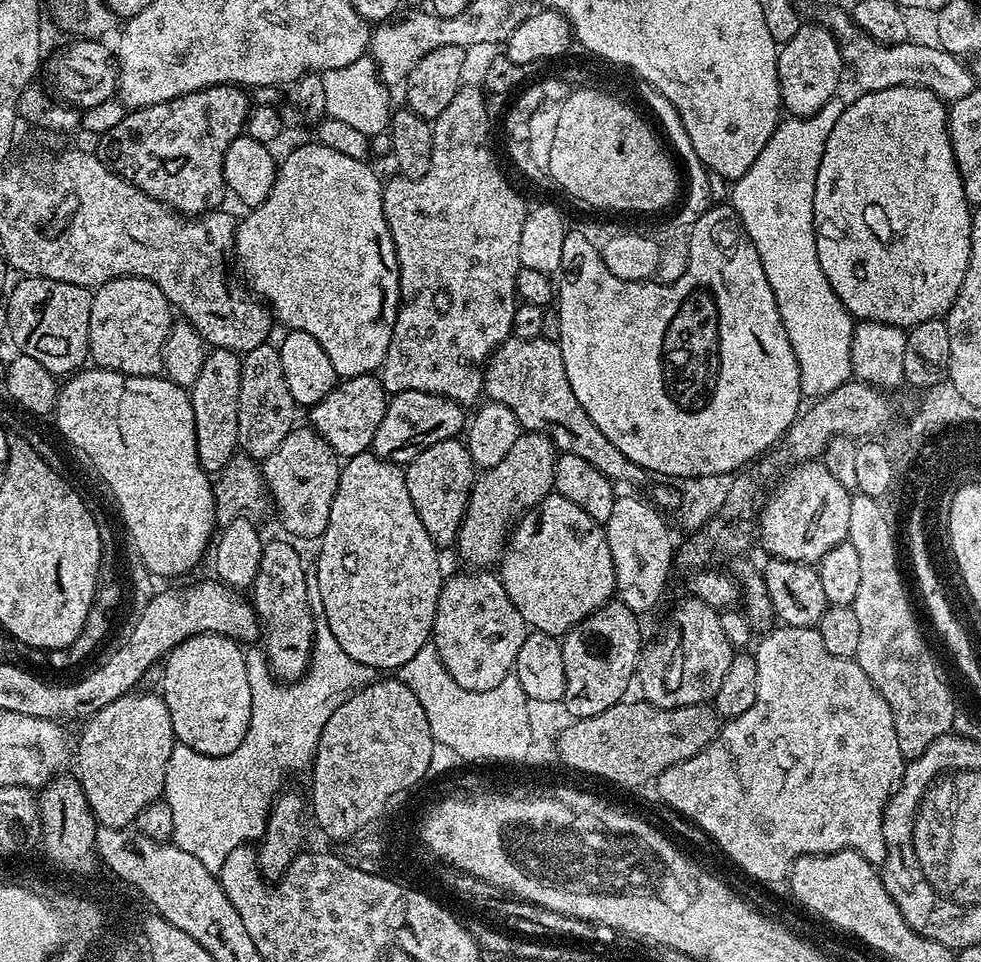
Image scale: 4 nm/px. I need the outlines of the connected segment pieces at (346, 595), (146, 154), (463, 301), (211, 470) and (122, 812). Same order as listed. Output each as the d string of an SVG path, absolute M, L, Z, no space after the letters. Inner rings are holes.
M371 451L347 457L340 469L338 490L334 494L334 502L330 506L330 522L326 526L324 535L319 537L319 544L320 553L316 556L316 572L314 568L314 588L315 591L316 588L320 591L320 604L324 607L323 623L330 626L330 634L334 634L334 638L338 638L338 646L342 646L342 650L346 650L346 654L350 654L350 658L354 658L354 662L362 662L377 670L383 670L383 668L399 670L406 662L410 662L410 658L414 658L414 654L418 654L418 650L425 648L431 641L442 583L441 553L430 538L430 534L426 534L426 526L422 526L422 518L418 518L418 510L414 510L414 502L410 502L403 471L397 465L391 464L389 460L380 460L372 455Z
M209 84L197 92L188 92L161 104L151 104L148 108L129 111L100 140L98 155L105 166L117 176L130 181L135 188L147 196L161 200L175 212L187 217L199 216L219 209L226 197L224 187L224 154L230 142L245 131L250 103L249 93L234 84Z
M462 86L450 106L442 110L442 114L432 124L434 138L434 154L430 158L430 170L417 180L404 180L400 184L383 185L384 197L382 206L386 214L386 222L390 226L390 234L394 238L396 257L400 267L400 308L396 311L394 330L390 338L390 346L386 350L386 358L380 364L378 375L384 384L385 392L395 394L406 390L422 390L435 396L445 396L461 406L475 405L484 392L484 365L488 357L496 351L499 344L512 336L514 310L518 300L516 297L516 275L520 269L518 241L522 239L522 222L526 222L529 205L508 185L496 156L492 153L492 144L488 141L488 104L484 101L485 93L479 87Z
M212 348L202 362L202 370L190 389L194 406L194 438L198 462L209 474L219 474L237 455L238 394L241 357L225 348Z
M152 690L140 691L118 698L110 702L110 706L87 717L85 724L88 725L85 726L80 741L77 744L75 741L74 744L75 775L85 792L89 810L96 817L97 825L106 828L127 828L135 825L138 814L142 814L146 806L163 797L166 766L170 762L173 748L178 743L174 726L170 722L170 710L166 706L163 695Z

